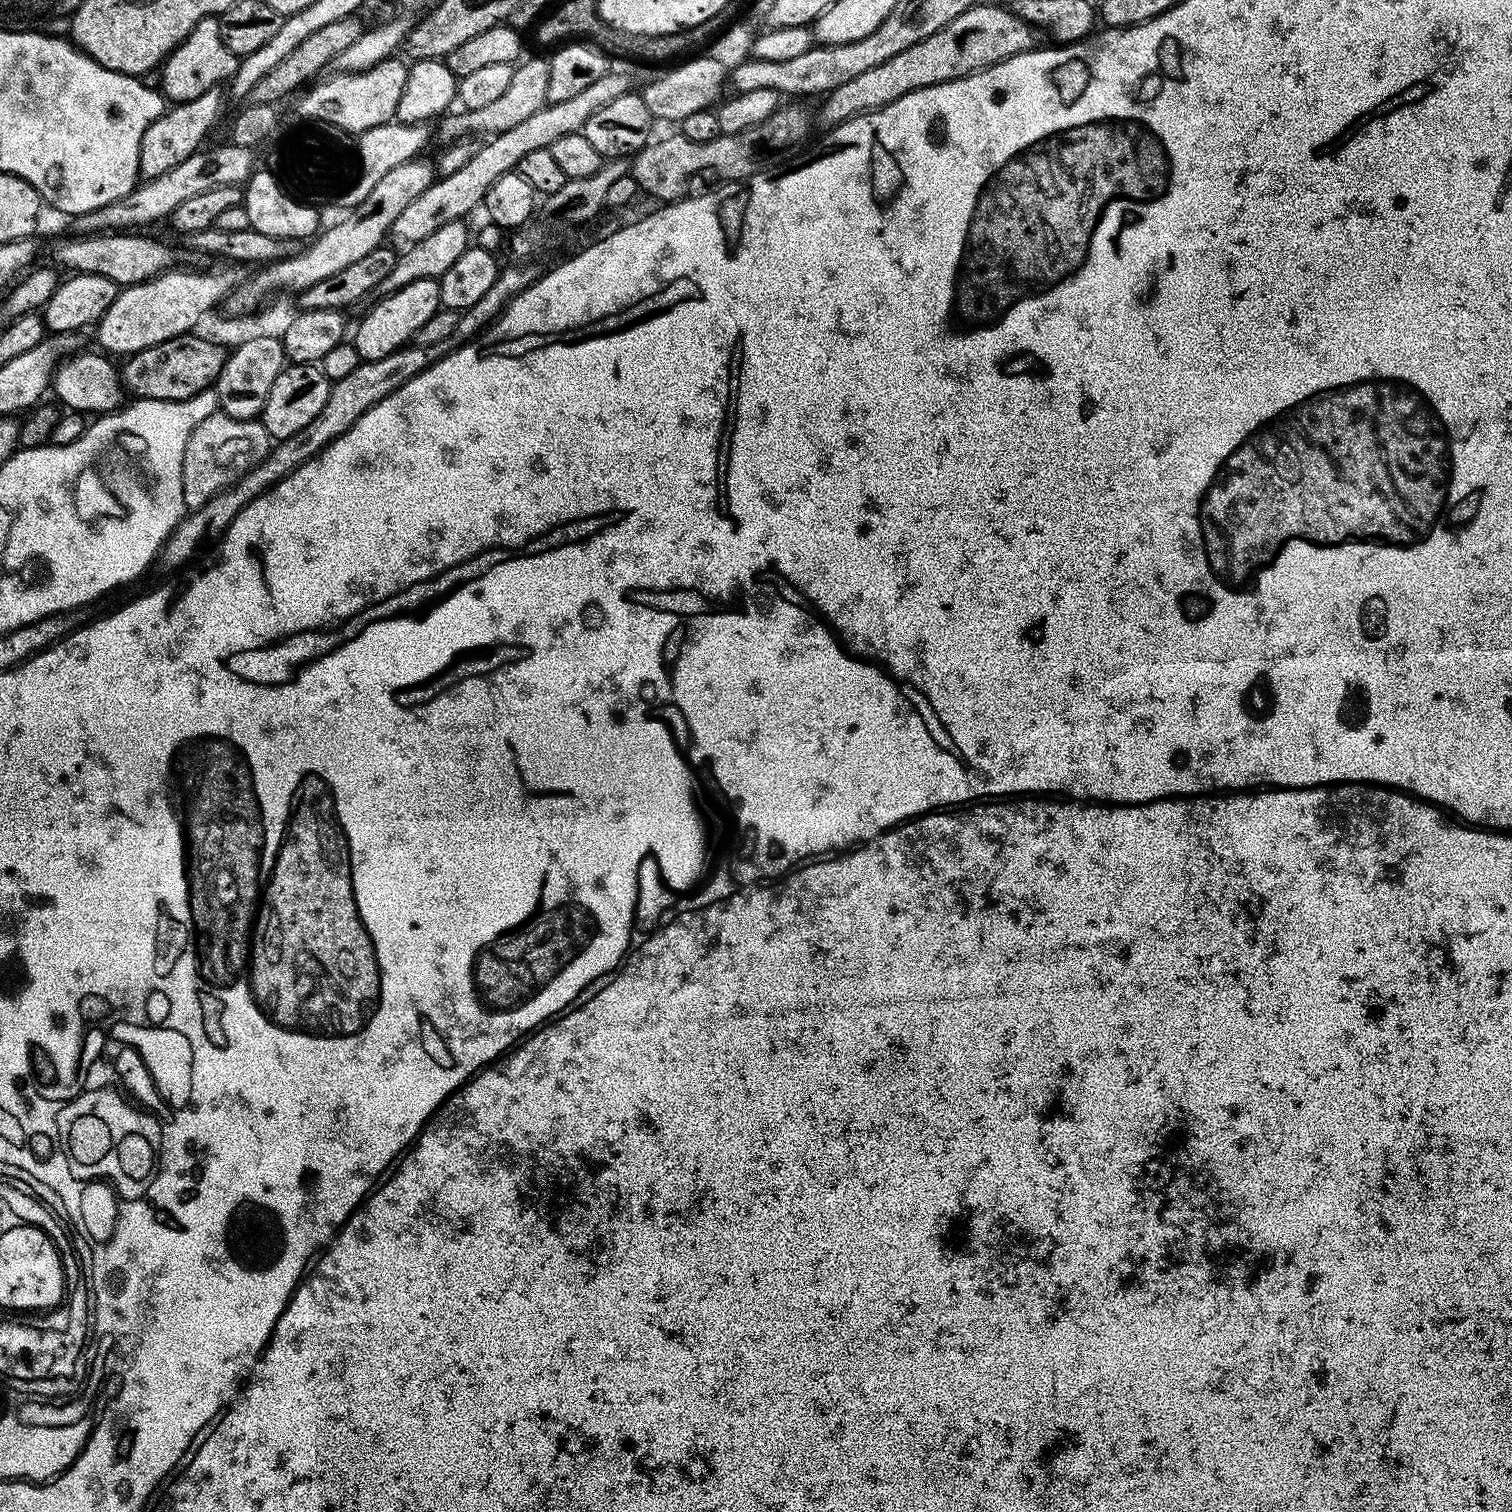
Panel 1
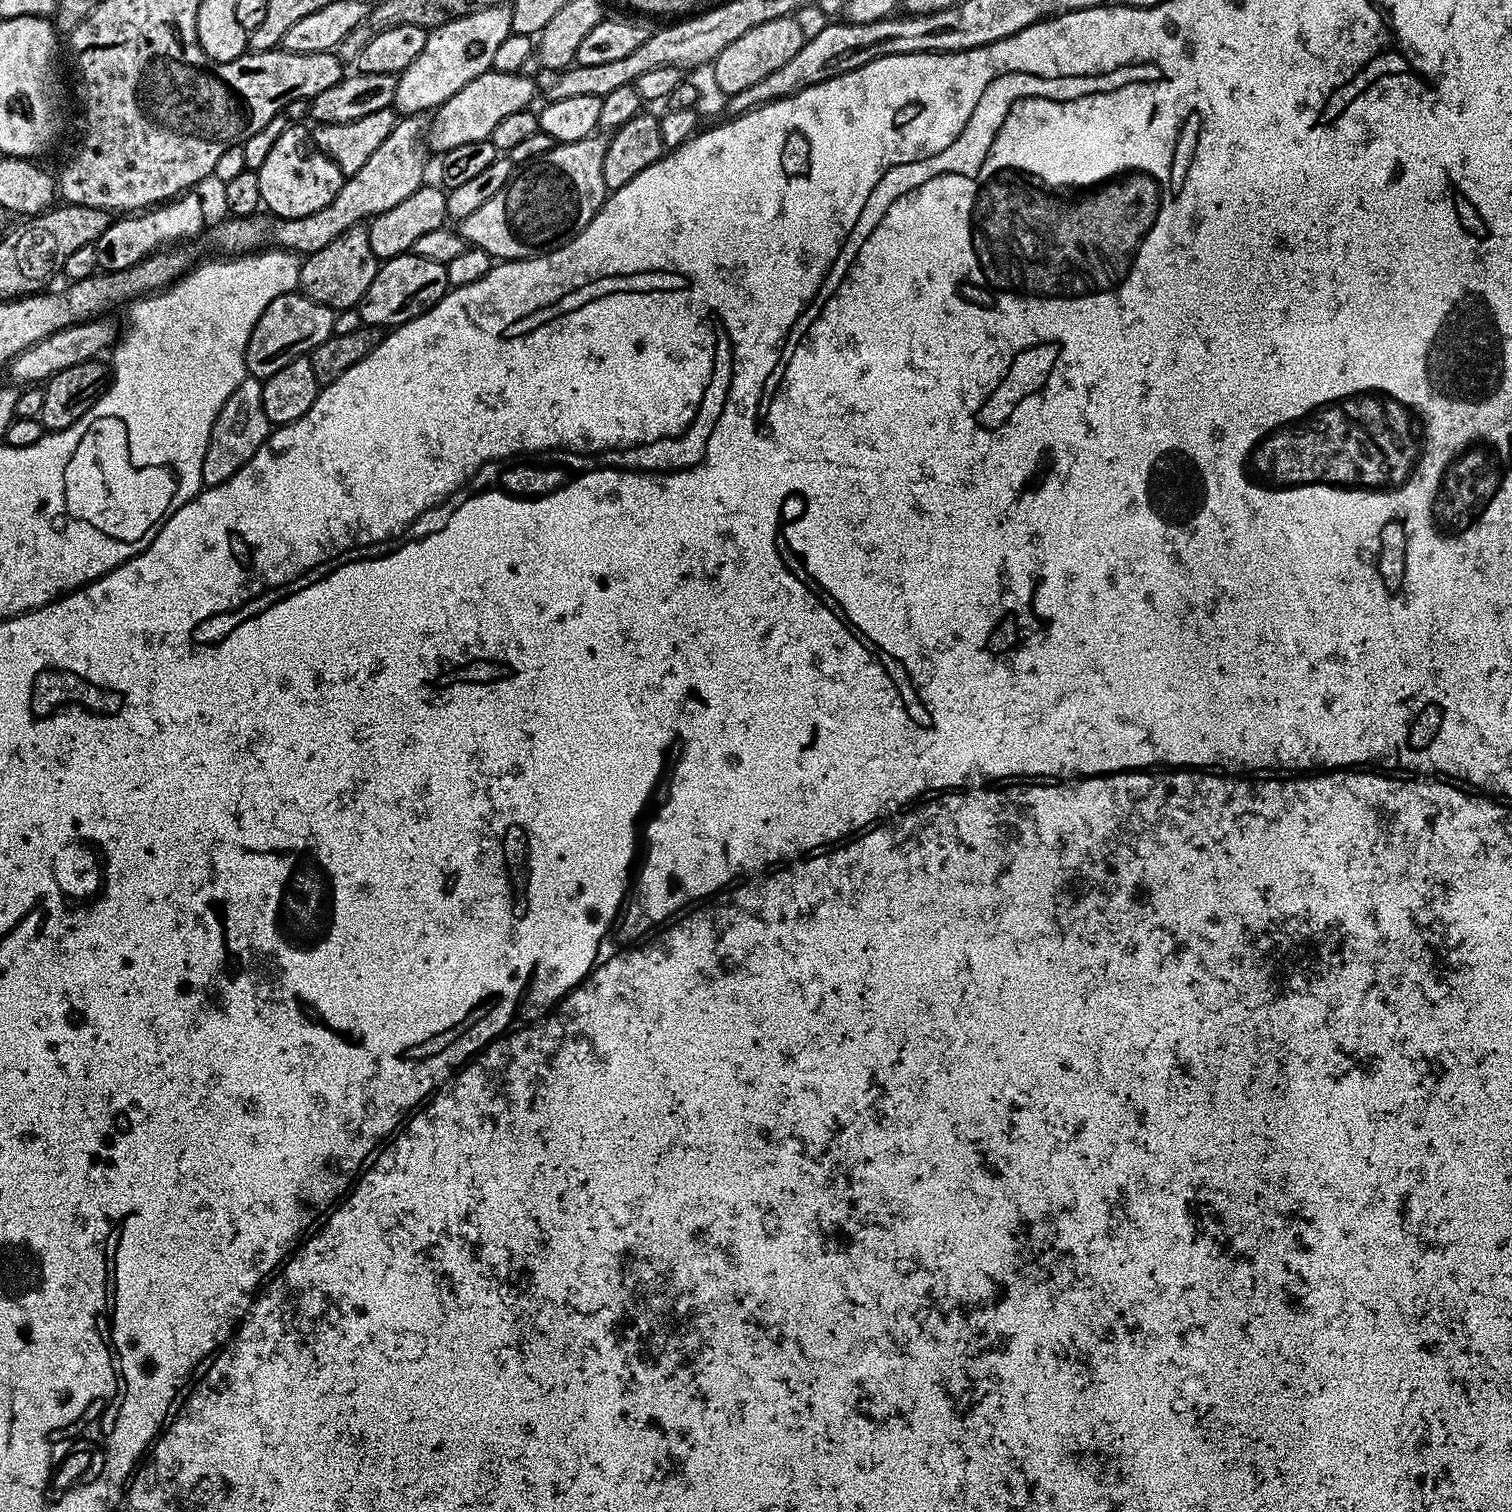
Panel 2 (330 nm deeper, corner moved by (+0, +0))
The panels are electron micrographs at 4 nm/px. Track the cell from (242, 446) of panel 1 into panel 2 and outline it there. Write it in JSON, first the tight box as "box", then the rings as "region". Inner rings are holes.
{"box":[201,375,270,486],"region":[[[245,375],[243,382],[234,390],[234,394],[226,398],[210,430],[206,458],[202,458],[201,485],[211,486],[226,482],[226,478],[238,474],[238,470],[242,470],[242,466],[246,466],[246,462],[250,462],[250,458],[254,458],[254,454],[258,454],[260,447],[268,441],[270,425],[266,418],[266,410],[262,410],[263,389],[263,383],[256,377]]]}

